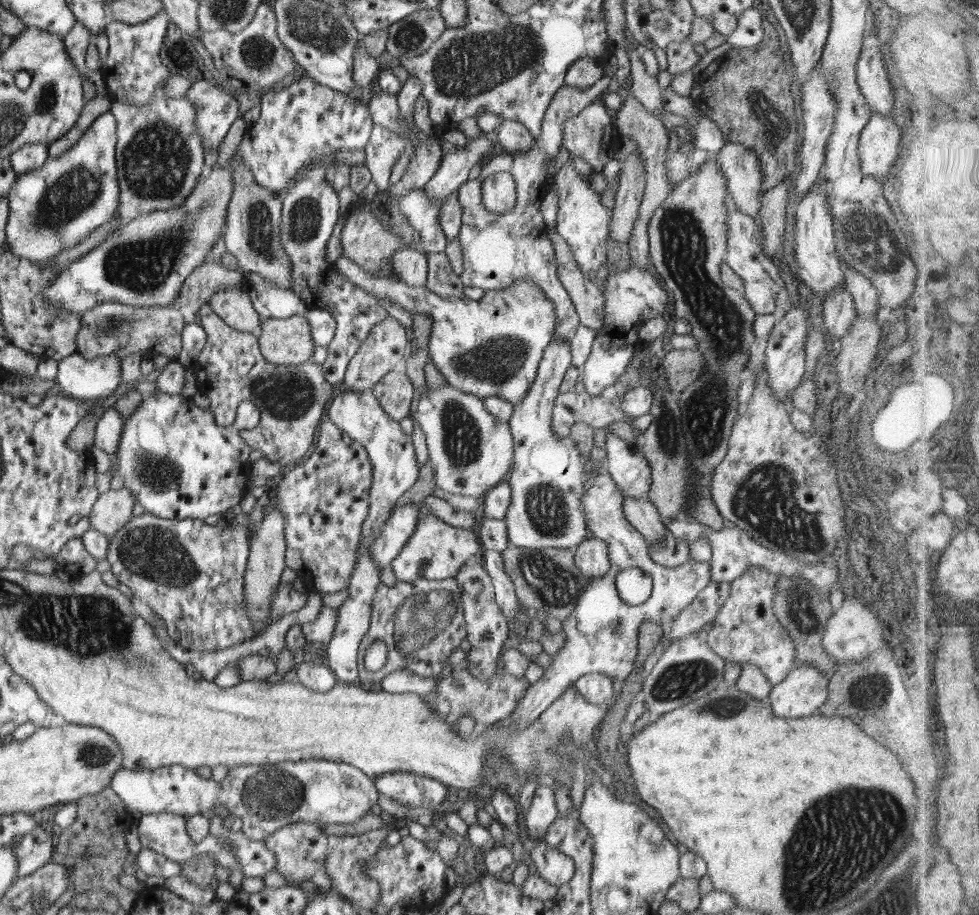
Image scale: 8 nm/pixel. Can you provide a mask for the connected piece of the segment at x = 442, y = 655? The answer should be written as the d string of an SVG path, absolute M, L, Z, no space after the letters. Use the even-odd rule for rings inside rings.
M444 578L444 581L397 581L395 586L379 585L372 601L369 631L358 650L359 680L363 686L378 682L402 668L436 680L448 672L452 652L461 647L461 642L467 638L460 592L455 578ZM375 640L386 643L388 658L380 670L372 672L365 669L364 655Z

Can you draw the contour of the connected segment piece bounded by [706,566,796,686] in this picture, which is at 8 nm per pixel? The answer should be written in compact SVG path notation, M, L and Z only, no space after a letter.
M760 566L751 567L738 578L735 578L731 583L730 595L716 615L714 625L708 632L706 639L708 646L714 650L714 653L726 662L747 662L760 668L764 677L772 686L788 677L788 673L794 669L794 659L796 658L794 641L780 619L775 615L774 597L776 597L776 582L778 581L779 575L775 575Z

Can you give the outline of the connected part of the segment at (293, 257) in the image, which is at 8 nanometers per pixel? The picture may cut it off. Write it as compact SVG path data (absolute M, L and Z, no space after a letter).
M326 177L320 180L295 182L284 196L281 218L281 243L289 254L293 273L290 290L305 302L308 308L328 311L336 320L333 340L327 346L327 357L321 369L331 385L343 385L350 359L357 353L369 332L386 319L386 309L378 297L364 291L340 274L334 264L327 263L327 244L338 222L338 193Z

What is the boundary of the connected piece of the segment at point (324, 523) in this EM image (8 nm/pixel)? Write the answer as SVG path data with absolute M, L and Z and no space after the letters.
M324 418L319 424L320 436L316 448L298 465L284 470L278 483L276 508L284 520L285 565L295 570L298 577L311 582L319 594L330 594L348 589L355 569L356 549L361 540L362 526L368 516L373 468L365 446Z

